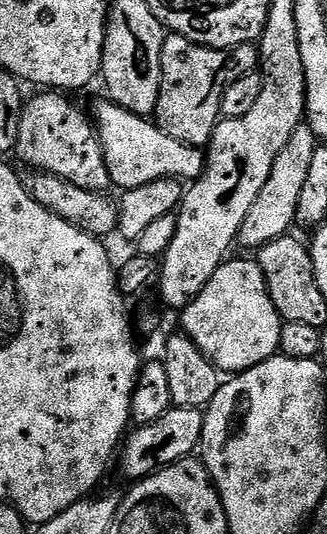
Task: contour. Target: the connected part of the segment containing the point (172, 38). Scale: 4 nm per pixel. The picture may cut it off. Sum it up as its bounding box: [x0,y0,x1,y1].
[153,32,235,147]

